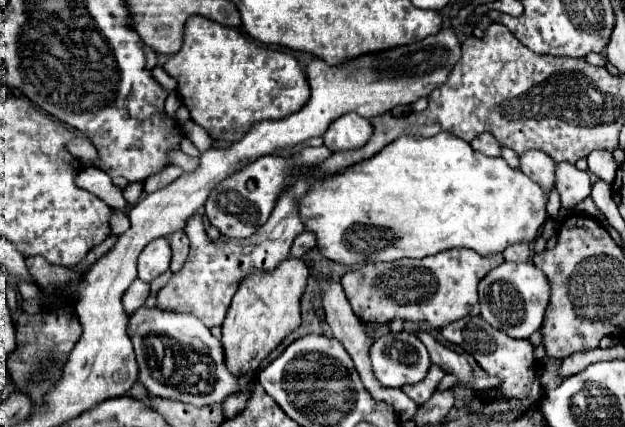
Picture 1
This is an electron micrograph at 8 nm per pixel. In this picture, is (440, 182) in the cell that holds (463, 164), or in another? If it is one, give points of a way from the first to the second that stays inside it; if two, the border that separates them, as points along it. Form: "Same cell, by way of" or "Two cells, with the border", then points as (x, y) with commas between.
Same cell, by way of (452, 175)

